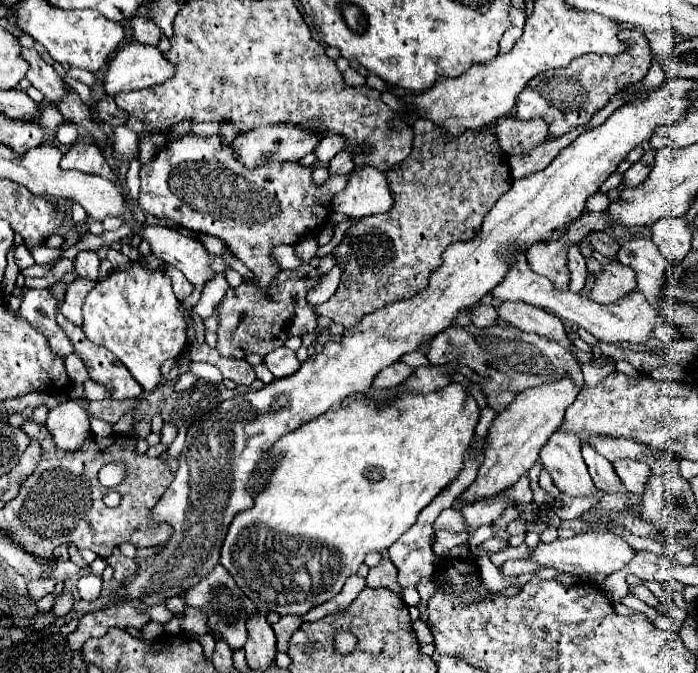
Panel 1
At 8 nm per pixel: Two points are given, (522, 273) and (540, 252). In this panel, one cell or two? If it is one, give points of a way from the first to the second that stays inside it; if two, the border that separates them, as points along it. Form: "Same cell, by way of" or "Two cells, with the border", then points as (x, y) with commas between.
Two cells, with the border (526, 249), (527, 259), (533, 271), (546, 277), (559, 291), (570, 290)

